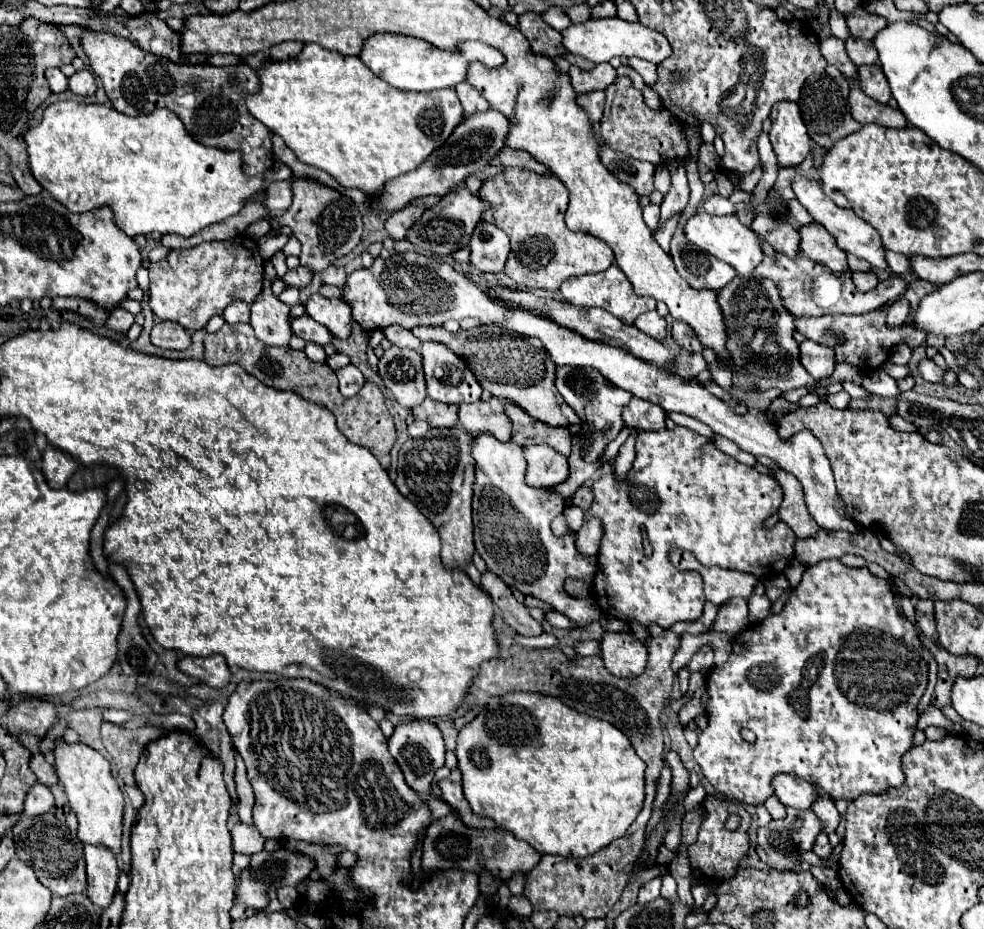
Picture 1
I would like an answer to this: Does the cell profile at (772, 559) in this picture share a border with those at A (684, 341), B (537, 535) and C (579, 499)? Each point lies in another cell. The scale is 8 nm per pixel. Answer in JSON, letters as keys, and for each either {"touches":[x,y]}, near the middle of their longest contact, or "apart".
{"A":"apart","B":{"touches":[597,603]},"C":{"touches":[592,499]}}

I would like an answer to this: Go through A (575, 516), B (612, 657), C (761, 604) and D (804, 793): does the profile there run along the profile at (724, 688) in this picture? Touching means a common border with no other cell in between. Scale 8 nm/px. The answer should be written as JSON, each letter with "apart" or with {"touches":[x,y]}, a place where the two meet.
{"A":"apart","B":"apart","C":{"touches":[761,620]},"D":{"touches":[788,774]}}

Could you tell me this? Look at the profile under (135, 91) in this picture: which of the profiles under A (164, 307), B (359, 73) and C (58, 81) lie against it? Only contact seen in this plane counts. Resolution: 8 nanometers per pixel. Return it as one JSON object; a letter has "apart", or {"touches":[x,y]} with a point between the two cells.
{"A":"apart","B":{"touches":[249,111]},"C":"apart"}

